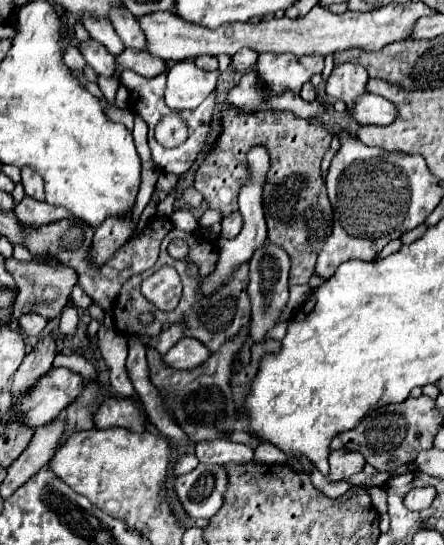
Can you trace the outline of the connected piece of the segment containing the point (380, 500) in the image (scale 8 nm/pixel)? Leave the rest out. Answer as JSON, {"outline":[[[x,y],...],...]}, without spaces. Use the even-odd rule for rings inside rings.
{"outline":[[[373,486],[373,488],[367,488],[367,492],[371,494],[371,500],[373,500],[373,506],[377,508],[377,512],[381,516],[385,516],[387,514],[387,494],[385,494],[385,490],[379,488],[379,486]]]}

